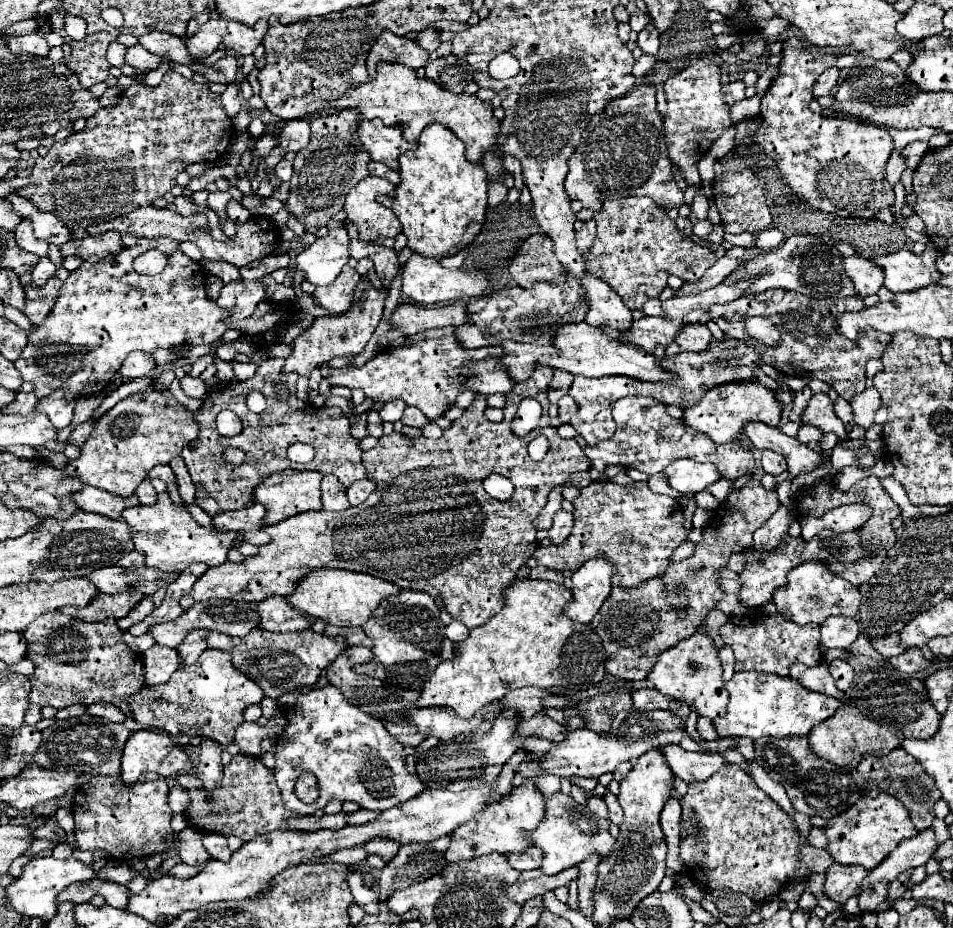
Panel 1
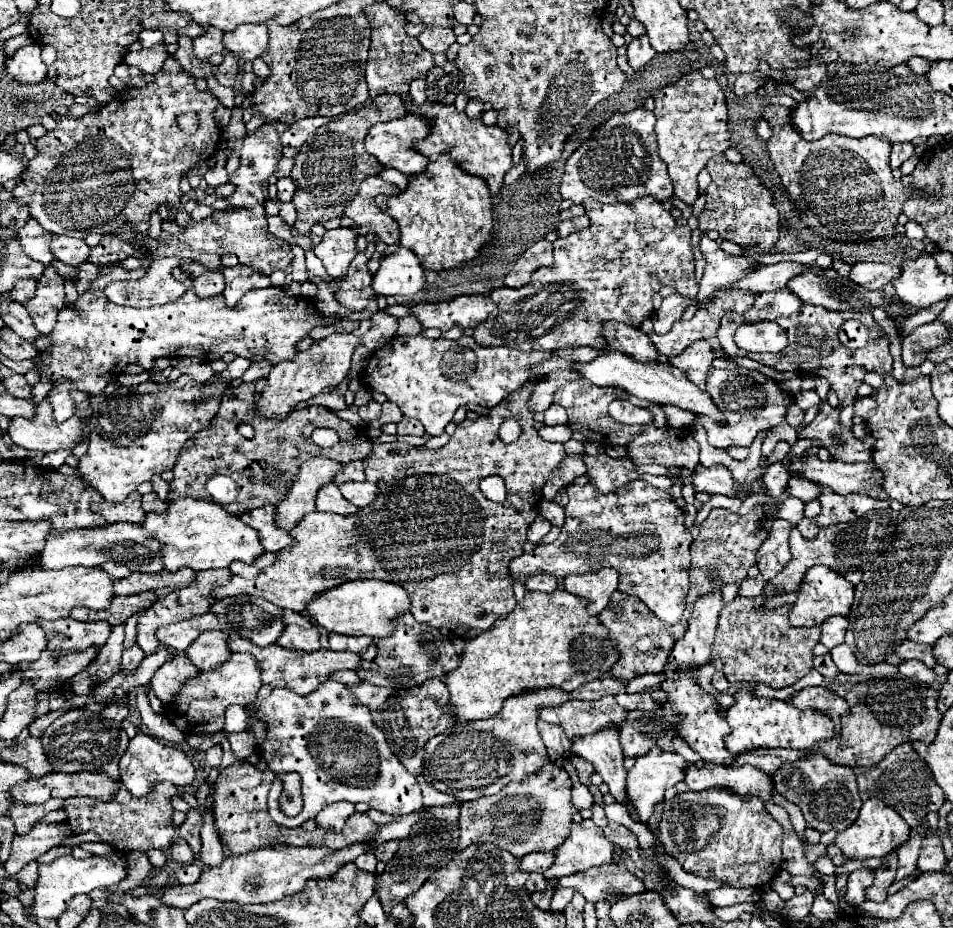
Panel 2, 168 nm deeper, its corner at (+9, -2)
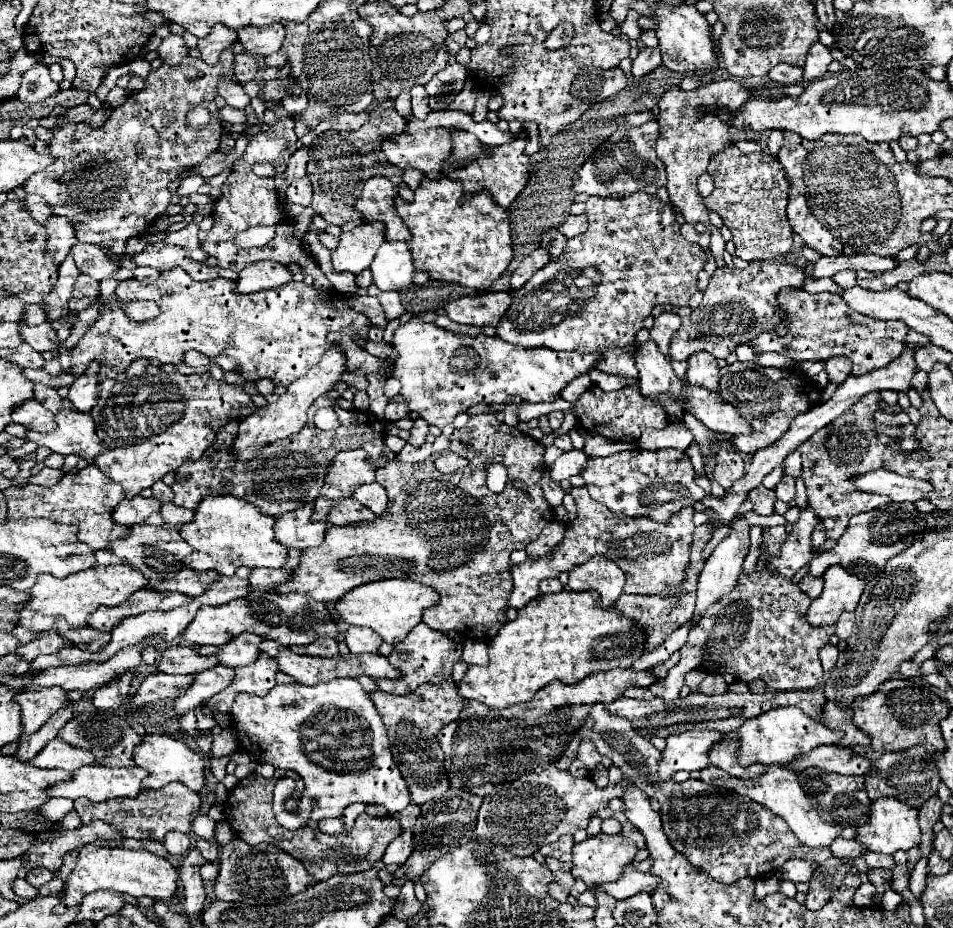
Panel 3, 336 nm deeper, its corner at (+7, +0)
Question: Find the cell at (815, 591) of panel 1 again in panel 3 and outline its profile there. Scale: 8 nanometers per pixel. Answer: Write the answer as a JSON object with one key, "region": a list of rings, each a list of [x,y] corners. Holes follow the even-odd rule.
{"region":[[[832,566],[824,572],[822,596],[812,600],[806,618],[812,626],[824,626],[838,622],[842,612],[854,612],[860,596],[866,588],[858,576],[850,574],[842,566]]]}

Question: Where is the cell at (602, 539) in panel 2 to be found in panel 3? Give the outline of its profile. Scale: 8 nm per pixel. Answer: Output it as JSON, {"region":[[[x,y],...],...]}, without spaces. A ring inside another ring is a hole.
{"region":[[[570,488],[570,494],[578,506],[578,516],[566,526],[566,536],[550,556],[538,560],[526,560],[512,568],[514,590],[508,598],[508,606],[520,610],[532,598],[538,596],[538,582],[544,578],[570,572],[574,566],[590,560],[592,556],[608,556],[626,572],[626,594],[674,594],[680,590],[684,570],[690,562],[690,546],[694,534],[694,508],[684,508],[670,518],[668,524],[654,522],[650,518],[626,518],[606,510],[600,502],[592,500],[586,488]]]}

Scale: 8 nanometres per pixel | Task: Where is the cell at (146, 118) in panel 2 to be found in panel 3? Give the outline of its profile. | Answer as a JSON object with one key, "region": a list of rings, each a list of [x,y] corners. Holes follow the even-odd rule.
{"region":[[[228,48],[220,62],[210,66],[200,58],[186,56],[178,66],[162,64],[158,70],[150,70],[146,78],[146,88],[138,94],[130,94],[120,108],[112,108],[110,120],[104,128],[90,128],[88,124],[70,124],[62,122],[60,130],[54,130],[54,154],[56,162],[50,164],[44,172],[38,174],[38,182],[30,188],[40,194],[54,214],[66,216],[74,228],[76,238],[82,242],[96,244],[100,248],[110,250],[110,254],[122,256],[126,248],[126,240],[130,236],[146,234],[150,226],[166,214],[166,208],[172,204],[172,196],[168,192],[168,184],[174,178],[180,178],[180,164],[196,166],[200,164],[210,152],[214,152],[220,144],[222,124],[218,120],[218,108],[214,96],[218,96],[218,80],[234,75],[234,52]],[[198,104],[204,104],[210,114],[212,122],[206,128],[190,128],[186,124],[186,112]]]}

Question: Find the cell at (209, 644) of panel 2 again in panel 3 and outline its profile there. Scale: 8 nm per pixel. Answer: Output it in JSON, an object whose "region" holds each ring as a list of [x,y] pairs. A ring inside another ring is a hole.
{"region":[[[240,634],[236,638],[232,638],[228,644],[220,646],[220,652],[216,654],[222,666],[248,666],[250,662],[254,662],[254,658],[258,658],[260,654],[260,642],[268,640],[256,634]]]}

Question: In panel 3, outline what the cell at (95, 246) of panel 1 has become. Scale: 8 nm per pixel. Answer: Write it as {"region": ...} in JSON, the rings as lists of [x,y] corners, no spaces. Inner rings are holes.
{"region":[[[156,242],[156,244],[146,244],[142,254],[136,254],[132,258],[138,266],[152,266],[160,272],[172,270],[172,268],[182,268],[186,270],[192,278],[194,278],[194,260],[190,260],[186,256],[186,252],[178,246],[170,246],[164,242]]]}

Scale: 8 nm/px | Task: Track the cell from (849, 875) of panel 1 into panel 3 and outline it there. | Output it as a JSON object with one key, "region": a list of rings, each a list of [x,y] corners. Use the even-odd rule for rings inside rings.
{"region":[[[870,870],[868,872],[868,878],[870,878],[870,882],[876,886],[876,890],[878,890],[878,894],[874,896],[874,900],[878,902],[880,900],[880,896],[886,892],[886,888],[890,890],[890,872],[888,870]]]}

